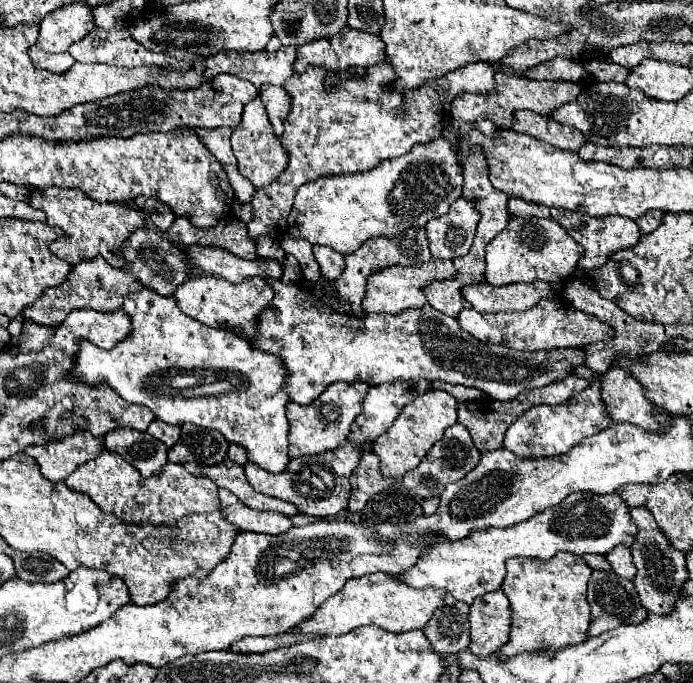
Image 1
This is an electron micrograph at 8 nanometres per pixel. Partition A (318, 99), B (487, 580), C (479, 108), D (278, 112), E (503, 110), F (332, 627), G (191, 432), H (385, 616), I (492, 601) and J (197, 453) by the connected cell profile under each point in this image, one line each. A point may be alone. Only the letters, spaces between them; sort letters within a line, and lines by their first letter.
A
B
C E
D
F H
G J
I

